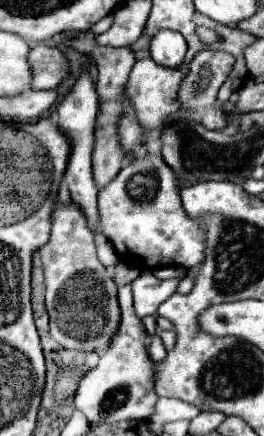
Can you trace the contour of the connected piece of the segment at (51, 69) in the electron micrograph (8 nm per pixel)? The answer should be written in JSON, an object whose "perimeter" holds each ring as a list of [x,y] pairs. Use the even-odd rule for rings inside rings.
{"perimeter":[[[33,47],[29,63],[33,71],[31,89],[57,89],[69,75],[69,61],[59,47]]]}

